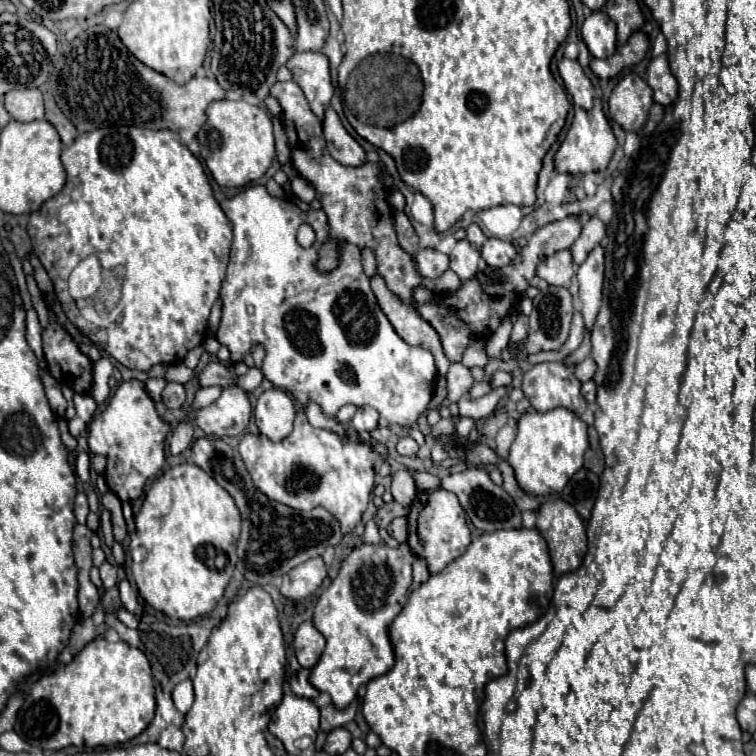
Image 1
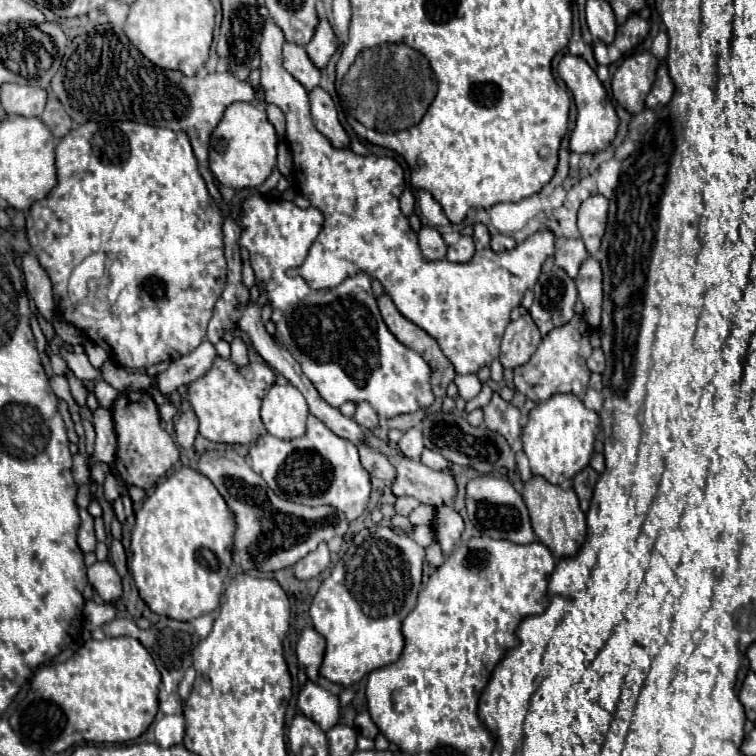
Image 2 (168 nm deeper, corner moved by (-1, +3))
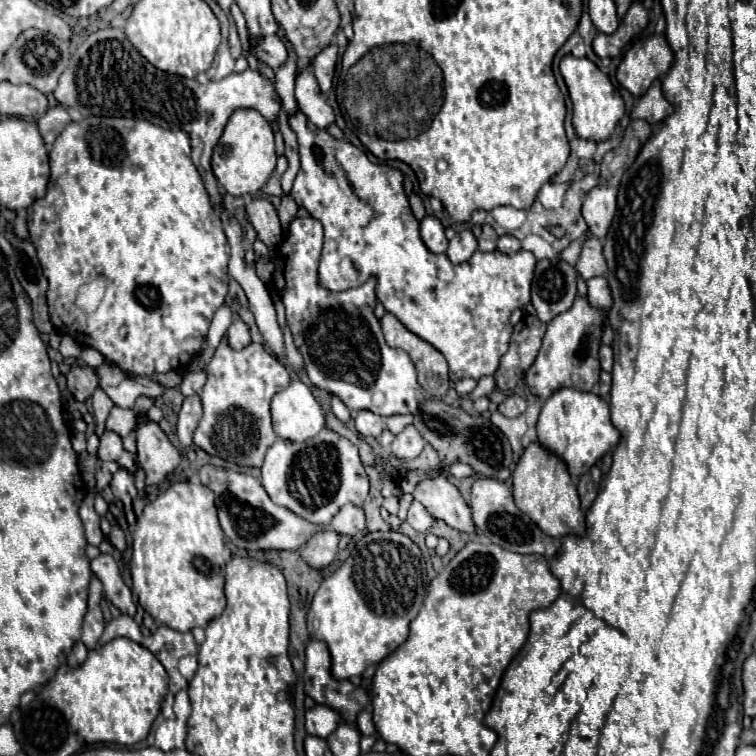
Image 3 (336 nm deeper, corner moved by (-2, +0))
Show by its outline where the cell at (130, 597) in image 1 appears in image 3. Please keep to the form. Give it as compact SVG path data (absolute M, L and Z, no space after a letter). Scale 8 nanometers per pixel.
M112 527L112 533L108 535L108 541L122 553L126 549L126 539L124 539L124 531L120 527Z

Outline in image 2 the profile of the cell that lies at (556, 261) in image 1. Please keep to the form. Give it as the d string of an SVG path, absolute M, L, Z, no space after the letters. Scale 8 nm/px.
M581 238L577 240L563 240L561 248L555 252L555 264L561 266L571 278L577 276L579 266L587 260L587 248Z

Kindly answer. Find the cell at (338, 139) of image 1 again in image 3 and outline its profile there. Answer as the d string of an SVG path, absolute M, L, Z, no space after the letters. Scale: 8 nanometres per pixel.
M300 69L296 77L296 101L318 129L328 129L334 123L332 107L322 95L316 77L306 69Z

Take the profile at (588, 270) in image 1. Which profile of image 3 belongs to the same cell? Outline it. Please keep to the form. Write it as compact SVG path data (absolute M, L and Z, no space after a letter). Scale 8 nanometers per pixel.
M592 277L586 281L588 285L588 301L594 309L600 309L604 315L608 315L610 307L612 307L612 297L610 297L610 289L604 277Z

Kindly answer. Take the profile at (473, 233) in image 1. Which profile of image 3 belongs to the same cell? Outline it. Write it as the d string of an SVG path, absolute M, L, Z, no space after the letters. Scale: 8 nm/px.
M482 225L482 233L478 237L478 249L480 251L494 251L496 249L496 231L490 225Z

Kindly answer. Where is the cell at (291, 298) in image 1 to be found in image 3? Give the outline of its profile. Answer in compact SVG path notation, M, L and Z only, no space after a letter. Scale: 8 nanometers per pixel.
M294 217L284 231L284 239L278 245L278 255L274 255L276 271L272 275L278 293L282 295L282 303L286 307L286 321L292 331L294 343L304 357L304 367L308 379L318 387L342 399L342 403L350 411L368 409L376 415L404 415L416 413L420 405L428 399L422 385L418 383L418 371L408 353L402 349L392 349L382 335L380 321L374 315L374 281L366 281L362 287L346 289L340 293L326 291L318 285L318 259L322 251L322 223L314 217Z

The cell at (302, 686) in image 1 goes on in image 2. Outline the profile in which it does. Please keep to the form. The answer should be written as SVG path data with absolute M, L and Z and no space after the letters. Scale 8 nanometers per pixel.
M307 682L301 688L297 706L299 706L299 712L303 716L311 718L315 724L319 724L323 732L331 730L331 726L335 726L341 718L339 696L327 692L325 688L321 688L315 682Z

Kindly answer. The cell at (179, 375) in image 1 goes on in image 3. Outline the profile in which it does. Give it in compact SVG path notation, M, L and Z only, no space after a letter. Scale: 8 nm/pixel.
M72 365L70 371L66 373L66 379L68 379L68 389L70 393L76 397L76 401L84 403L92 393L94 389L100 385L100 379L98 379L98 373L88 367L88 365Z

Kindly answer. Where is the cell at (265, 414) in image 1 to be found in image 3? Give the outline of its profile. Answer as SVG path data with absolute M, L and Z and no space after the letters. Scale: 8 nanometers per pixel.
M292 379L290 387L276 393L270 403L272 425L278 437L300 443L312 439L320 433L324 423L324 413L310 393L310 389L300 381Z

